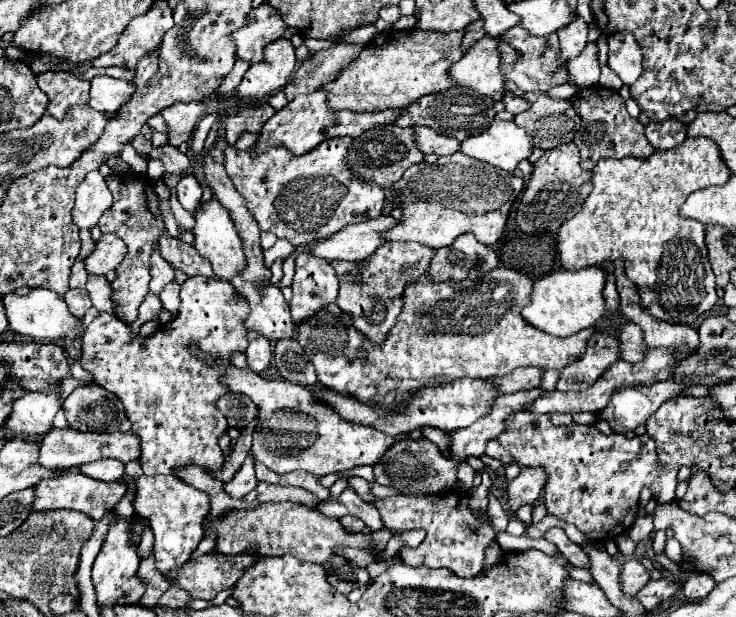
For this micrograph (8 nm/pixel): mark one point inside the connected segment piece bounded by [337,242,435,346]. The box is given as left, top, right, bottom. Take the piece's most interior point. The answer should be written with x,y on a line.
396,264

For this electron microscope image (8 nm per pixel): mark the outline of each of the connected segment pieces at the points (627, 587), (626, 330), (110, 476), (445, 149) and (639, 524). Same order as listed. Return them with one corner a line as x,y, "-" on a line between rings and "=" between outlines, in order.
627,560
625,562
623,572
621,572
621,584
623,584
623,592
627,596
635,596
649,580
651,580
651,576
639,560
=
629,322
619,330
619,340
621,340
621,358
627,362
641,362
645,358
647,346
643,340
641,328
637,324
=
99,460
99,462
91,462
91,464
83,464
79,466
83,474
95,478
95,480
103,480
103,482
117,482
123,476
125,464
119,460
=
415,126
415,138
417,146
423,154
437,154
437,156
449,156
459,150
459,140
439,136
433,128
427,126
=
639,516
635,520
635,524
631,526
629,530
629,536
635,540
635,542
641,542
649,536
649,532
653,530
653,518
651,516

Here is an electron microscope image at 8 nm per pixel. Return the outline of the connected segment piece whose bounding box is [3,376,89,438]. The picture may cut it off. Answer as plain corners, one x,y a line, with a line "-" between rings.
65,376
65,380
57,380
57,384
53,384
53,388
47,388
45,392
27,392
23,398
15,400
15,408
7,418
3,430
15,436
19,434
23,438
47,434
51,430
51,420
61,408
63,398
85,384
89,382

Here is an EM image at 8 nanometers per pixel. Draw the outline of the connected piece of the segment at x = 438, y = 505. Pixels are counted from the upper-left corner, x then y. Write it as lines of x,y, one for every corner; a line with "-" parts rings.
451,490
451,494
435,496
395,496
387,500
375,500
375,508
381,512
385,528
403,534
407,530
425,530
427,538
417,548
401,548
399,556
409,566
449,568
461,578
473,578
483,570
483,558
487,544
495,538
495,530
477,520
469,508
469,494
465,490

